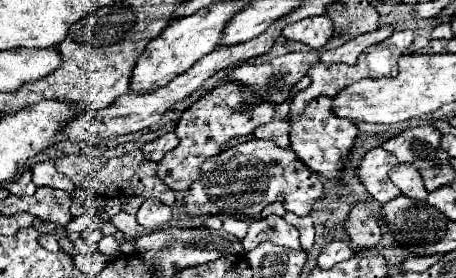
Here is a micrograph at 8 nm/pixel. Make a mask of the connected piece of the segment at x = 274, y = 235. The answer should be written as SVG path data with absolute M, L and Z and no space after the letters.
M267 216L267 218L253 218L249 222L247 236L241 240L243 248L249 252L263 242L281 244L291 250L303 250L299 244L299 232L287 224L281 216Z

